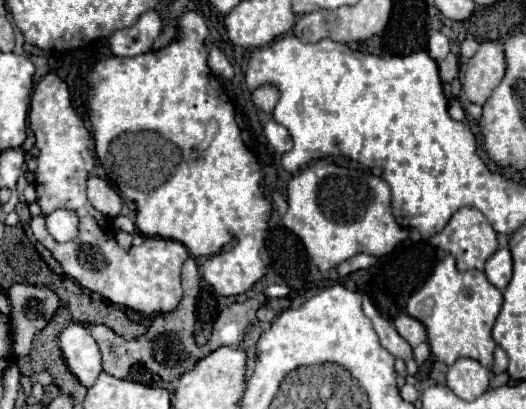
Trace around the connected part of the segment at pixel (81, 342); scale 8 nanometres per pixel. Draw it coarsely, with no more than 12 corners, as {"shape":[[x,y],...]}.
{"shape":[[83,324],[59,344],[69,370],[91,388],[103,372],[101,350]]}

